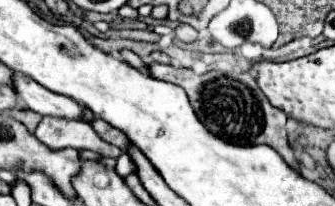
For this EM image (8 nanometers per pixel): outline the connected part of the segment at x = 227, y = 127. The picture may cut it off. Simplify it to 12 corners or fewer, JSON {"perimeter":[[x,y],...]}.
{"perimeter":[[149,63],[233,145],[265,143],[295,171],[287,117],[251,73]]}

